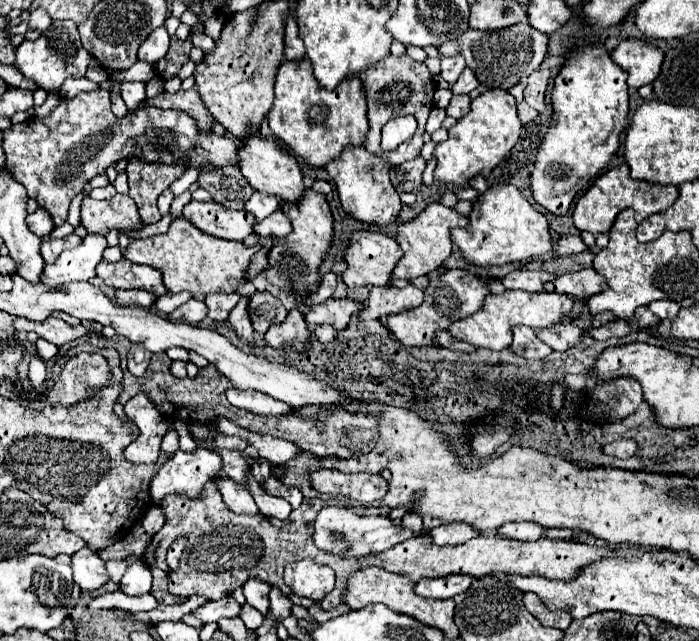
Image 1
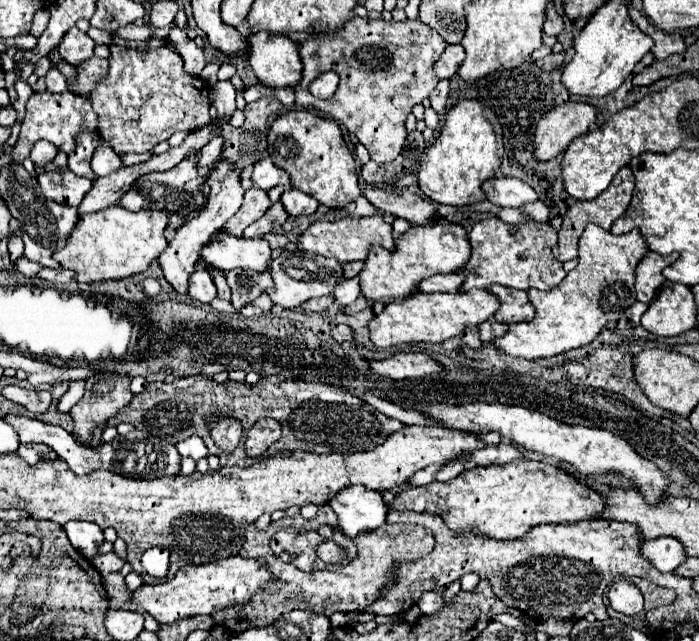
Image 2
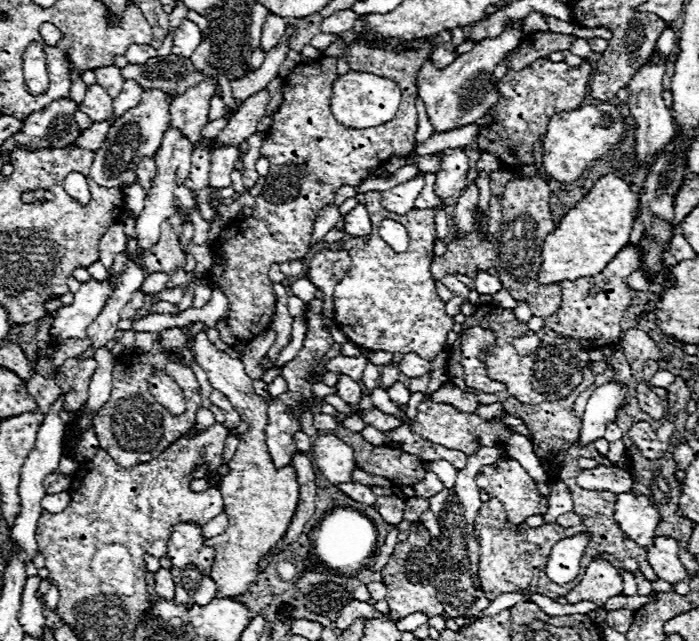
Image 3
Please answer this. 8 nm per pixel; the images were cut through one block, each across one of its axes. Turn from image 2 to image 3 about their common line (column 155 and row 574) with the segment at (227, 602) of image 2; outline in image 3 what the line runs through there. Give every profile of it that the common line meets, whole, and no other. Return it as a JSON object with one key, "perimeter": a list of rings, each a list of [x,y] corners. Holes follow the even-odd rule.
{"perimeter":[[[598,558],[588,564],[580,584],[572,592],[568,592],[566,600],[568,604],[590,600],[602,608],[612,596],[620,596],[620,594],[622,594],[622,578],[618,576],[616,568],[610,566],[606,560]]]}

